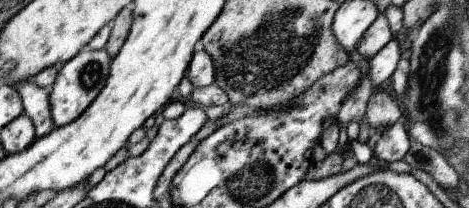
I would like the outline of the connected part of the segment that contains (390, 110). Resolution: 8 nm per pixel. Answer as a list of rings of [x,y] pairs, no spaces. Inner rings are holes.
[[[381,88],[373,89],[366,108],[370,127],[391,125],[403,117],[403,109],[391,99],[391,95]]]

